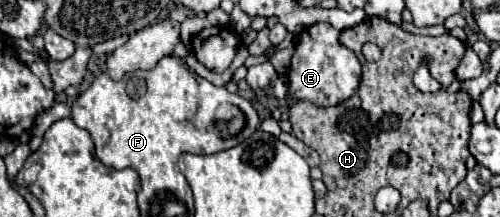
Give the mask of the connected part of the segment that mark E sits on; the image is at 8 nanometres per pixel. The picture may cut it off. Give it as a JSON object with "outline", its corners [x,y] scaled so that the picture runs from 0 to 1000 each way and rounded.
{"outline":[[[632,101],[604,138],[588,194],[588,258],[576,313],[576,442],[584,470],[612,461],[628,488],[676,488],[716,424],[724,304],[704,230],[680,203],[680,138],[656,101]]]}

